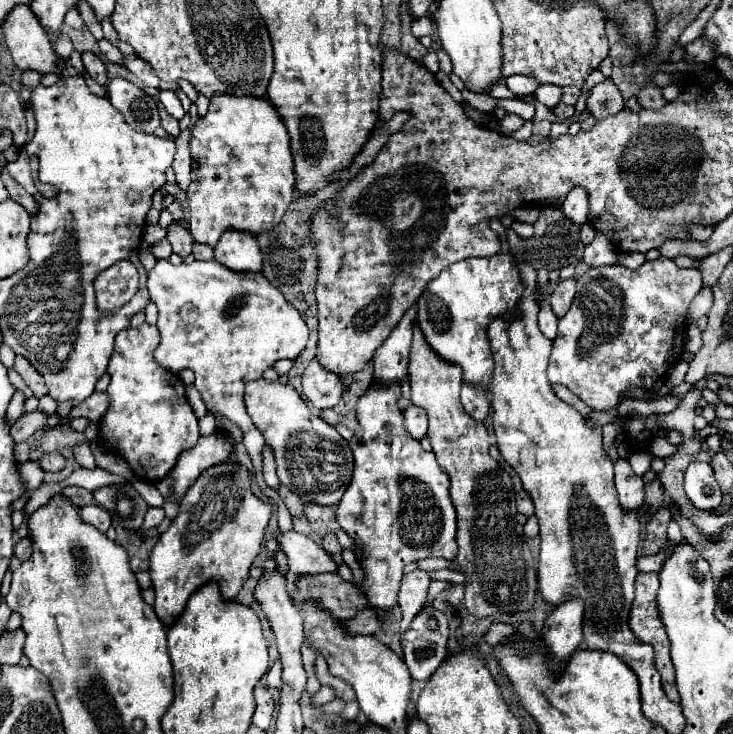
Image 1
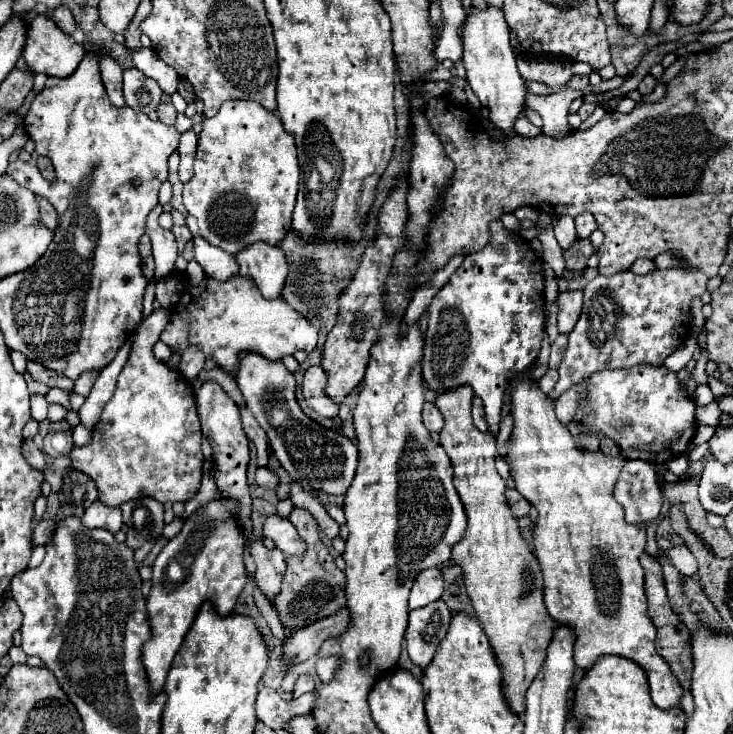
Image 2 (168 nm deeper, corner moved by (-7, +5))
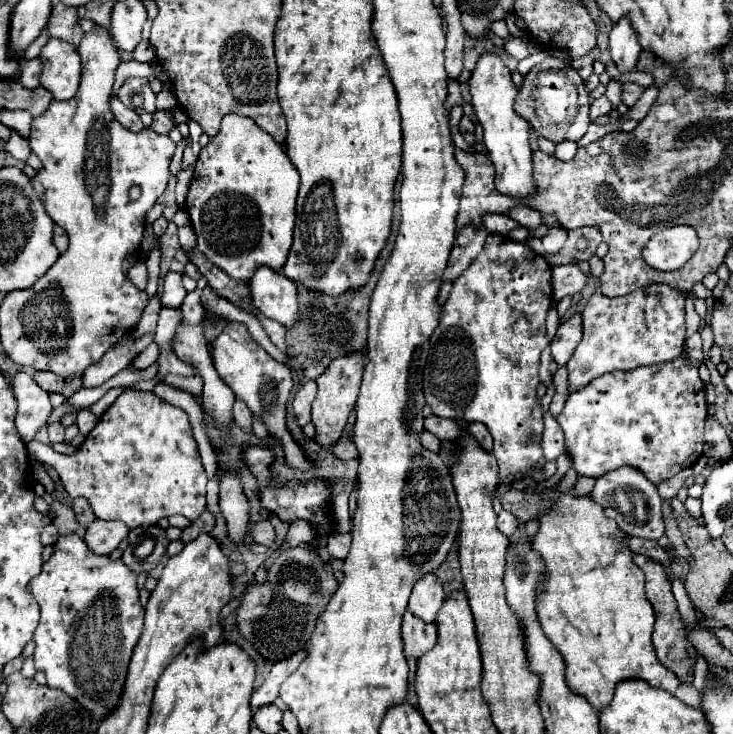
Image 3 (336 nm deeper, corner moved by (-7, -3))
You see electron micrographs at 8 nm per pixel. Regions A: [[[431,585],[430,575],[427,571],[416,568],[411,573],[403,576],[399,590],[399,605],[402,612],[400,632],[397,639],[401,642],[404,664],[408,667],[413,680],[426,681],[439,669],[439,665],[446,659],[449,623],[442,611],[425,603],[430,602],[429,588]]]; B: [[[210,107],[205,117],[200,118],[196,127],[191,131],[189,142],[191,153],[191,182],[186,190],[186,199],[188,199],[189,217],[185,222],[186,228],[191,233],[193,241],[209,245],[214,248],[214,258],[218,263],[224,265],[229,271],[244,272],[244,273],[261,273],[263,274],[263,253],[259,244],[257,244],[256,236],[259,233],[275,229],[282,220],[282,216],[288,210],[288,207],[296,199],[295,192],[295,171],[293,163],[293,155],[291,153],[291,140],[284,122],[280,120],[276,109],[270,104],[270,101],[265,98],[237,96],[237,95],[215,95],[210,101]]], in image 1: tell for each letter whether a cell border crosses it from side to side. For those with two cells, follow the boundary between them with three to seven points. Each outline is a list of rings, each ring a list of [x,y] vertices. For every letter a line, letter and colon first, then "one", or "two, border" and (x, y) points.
A: two, border (424, 606), (409, 622), (407, 628), (398, 635)
B: two, border (255, 236), (250, 232), (229, 229), (218, 239), (214, 247)

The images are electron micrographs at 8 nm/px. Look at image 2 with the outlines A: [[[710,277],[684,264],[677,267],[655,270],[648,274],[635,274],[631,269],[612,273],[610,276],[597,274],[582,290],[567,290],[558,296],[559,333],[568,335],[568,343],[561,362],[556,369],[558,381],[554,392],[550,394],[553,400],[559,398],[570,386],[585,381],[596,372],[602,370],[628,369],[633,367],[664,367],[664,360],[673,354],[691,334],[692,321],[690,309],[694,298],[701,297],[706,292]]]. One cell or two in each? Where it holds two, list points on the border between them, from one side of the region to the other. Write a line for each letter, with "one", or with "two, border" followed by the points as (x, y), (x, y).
A: two, border (582, 290), (583, 302), (581, 309), (568, 335)

